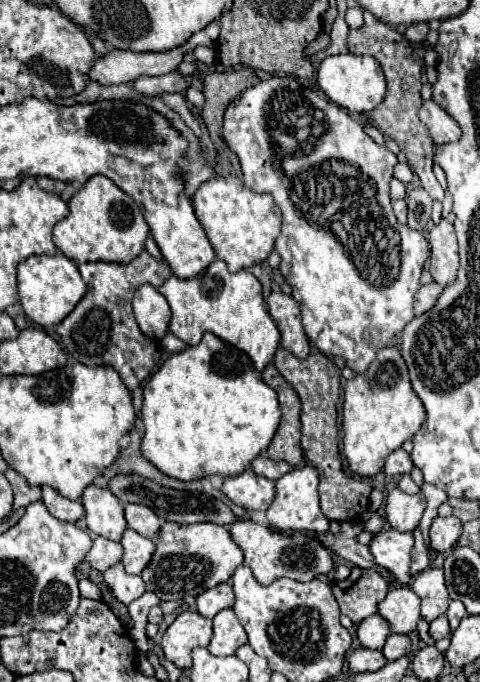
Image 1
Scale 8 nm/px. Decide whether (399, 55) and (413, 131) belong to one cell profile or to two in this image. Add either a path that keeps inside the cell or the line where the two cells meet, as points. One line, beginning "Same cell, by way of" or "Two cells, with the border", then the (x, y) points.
Same cell, by way of (408, 93)

